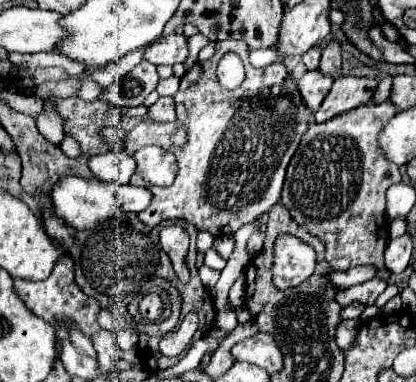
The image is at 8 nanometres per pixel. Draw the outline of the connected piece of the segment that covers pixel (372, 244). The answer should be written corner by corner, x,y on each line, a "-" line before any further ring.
384,101
382,105
372,105
372,103
368,103
368,105
360,107
360,109
352,109
352,111
348,111
348,113
342,113
342,115
334,117
332,121
326,121
326,123
320,123
320,125
312,123
312,125
308,127
308,131
304,133
304,137
302,137
302,141
300,141
300,145
298,145
298,149
296,149
296,153
294,153
294,157
292,157
292,161
290,161
290,165
288,165
288,173
286,173
286,181
284,181
284,189
282,189
282,199
280,199
280,201
282,201
282,205
290,211
292,219
298,221
298,225
302,225
308,233
312,233
314,237
318,237
318,239
322,239
322,241
326,243
326,261
328,261
328,265
330,265
332,269
336,269
336,271
348,271
348,269
352,269
352,267
372,265
372,267
378,269
378,273
376,273
378,279
384,279
384,281
390,279
390,271
384,267
384,249
386,249
386,243
388,243
388,219
386,219
386,213
384,213
384,205
386,205
384,193
386,193
386,189
388,189
390,185
400,183
400,169
398,169
398,165
392,165
390,161
386,161
386,157
384,157
384,153
382,153
382,149
380,149
380,145
378,145
378,135
380,135
382,127
396,115
396,111
398,111
398,109
394,107
392,101

